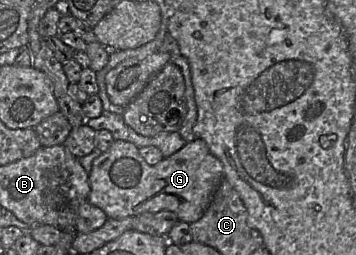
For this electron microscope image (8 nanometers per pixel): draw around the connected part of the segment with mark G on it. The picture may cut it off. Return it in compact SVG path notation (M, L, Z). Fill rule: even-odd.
M201 138L187 142L179 151L163 158L156 165L149 165L140 155L139 148L135 144L124 140L114 140L109 149L93 161L89 173L88 202L103 210L108 218L122 219L143 213L169 210L174 212L179 220L191 224L203 216L223 179L223 163L211 153L207 143Z

